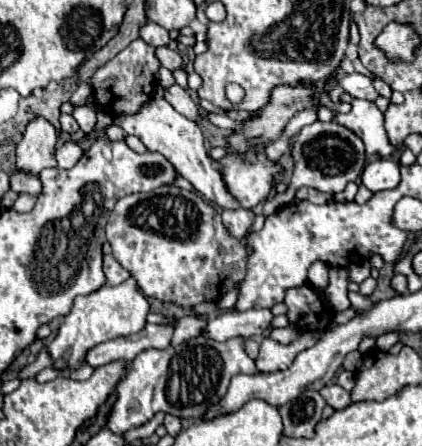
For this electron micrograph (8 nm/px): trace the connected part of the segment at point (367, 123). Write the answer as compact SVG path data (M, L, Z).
M352 100L352 110L348 114L338 114L336 122L352 130L366 146L368 156L388 158L398 148L392 146L384 130L384 114L368 100Z

